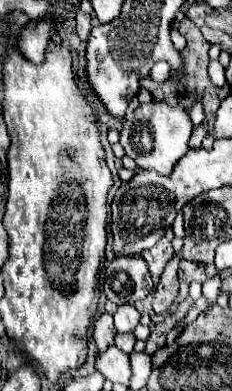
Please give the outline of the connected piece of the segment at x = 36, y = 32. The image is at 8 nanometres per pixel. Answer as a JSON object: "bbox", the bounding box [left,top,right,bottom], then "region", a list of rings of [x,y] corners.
{"bbox":[19,19,53,63],"region":[[[51,19],[37,21],[35,27],[25,29],[19,35],[19,51],[23,51],[23,55],[27,59],[31,59],[33,63],[41,63],[45,47],[51,41],[51,29],[53,29],[53,21]]]}

